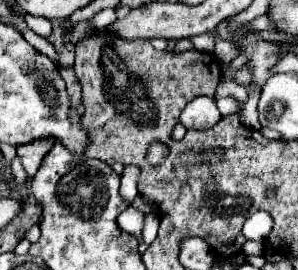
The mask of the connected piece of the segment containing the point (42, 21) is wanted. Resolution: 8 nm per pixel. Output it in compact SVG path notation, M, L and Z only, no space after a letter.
M31 16L31 18L27 18L25 22L27 22L27 26L29 26L35 34L39 34L39 36L43 36L43 38L47 38L47 36L51 34L51 22L49 22L47 18Z

